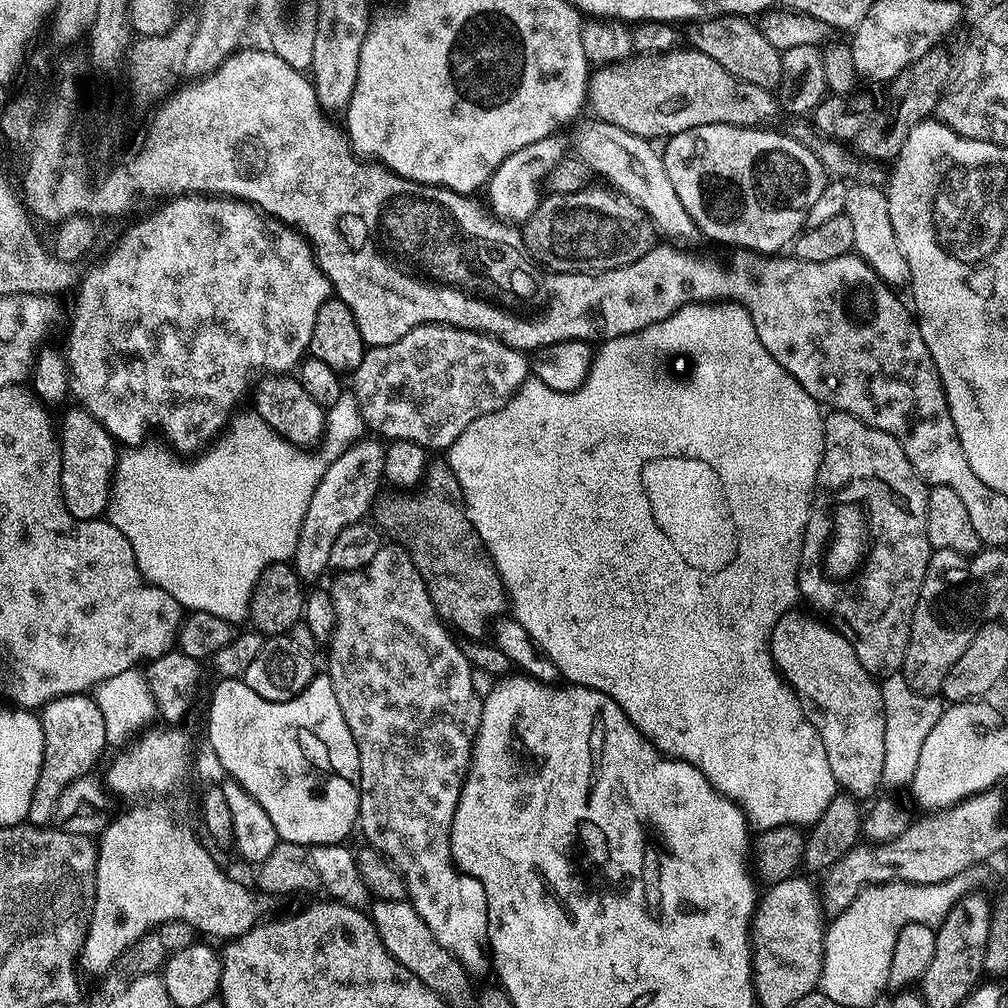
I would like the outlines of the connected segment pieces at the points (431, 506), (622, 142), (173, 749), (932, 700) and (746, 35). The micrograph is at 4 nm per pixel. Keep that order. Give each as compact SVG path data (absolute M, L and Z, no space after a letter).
M433 463L425 473L422 488L428 493L417 491L415 494L392 494L396 496L385 495L377 499L375 523L408 551L445 625L476 640L487 628L489 631L490 622L496 622L505 615L510 604L508 591L504 589L502 578L482 538L466 514L458 478L454 478L447 463Z
M592 122L592 125L580 136L580 152L585 164L591 166L597 177L605 176L607 183L617 192L621 192L634 206L641 208L657 233L665 236L665 241L676 246L696 244L702 240L702 233L696 223L686 214L686 206L678 199L674 185L670 183L670 174L666 174L666 166L661 149L645 136L630 134L630 130L622 130L622 126Z
M157 726L149 727L147 730L141 731L135 738L129 739L127 743L119 749L120 752L112 760L112 765L108 768L108 788L116 796L121 796L126 803L132 804L125 812L120 812L108 825L103 828L98 836L98 847L96 849L96 897L94 898L94 906L92 907L92 917L88 923L88 933L84 939L84 945L80 947L78 955L78 964L81 969L84 968L90 975L96 978L103 977L108 971L108 967L123 954L134 942L138 942L138 938L145 936L147 932L153 931L166 922L174 922L181 920L186 922L192 928L195 928L197 933L204 934L209 932L212 936L217 936L220 942L235 940L237 936L246 934L258 922L256 916L256 896L257 893L247 888L244 884L239 884L236 880L231 880L226 873L220 869L220 864L204 849L202 841L196 837L196 832L188 824L183 824L178 817L172 813L172 804L168 799L175 794L176 788L180 788L184 784L184 779L188 776L188 771L192 768L192 740L183 732L180 726L164 726L168 728L156 728Z
M903 673L887 676L881 683L883 712L886 720L883 734L883 762L881 785L886 788L907 787L918 766L922 744L934 728L944 709L943 701L936 696L920 695L906 682Z
M718 16L714 20L703 21L697 28L700 28L696 32L699 47L718 61L731 76L769 90L781 87L784 79L784 67L780 61L782 52L766 40L749 17Z

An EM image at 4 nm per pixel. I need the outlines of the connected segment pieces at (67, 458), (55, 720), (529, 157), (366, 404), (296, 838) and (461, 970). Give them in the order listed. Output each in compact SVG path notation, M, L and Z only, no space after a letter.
M73 406L64 418L64 426L58 430L60 442L60 493L66 502L66 510L75 520L98 520L108 511L108 502L112 498L113 477L118 461L117 441L113 440L102 426L85 408Z
M91 695L63 696L44 705L39 713L44 731L44 762L34 798L30 800L27 823L48 826L56 819L56 811L63 794L76 780L83 780L100 760L104 748L109 747L106 738L106 722L102 710L98 710Z
M553 134L518 150L488 180L486 193L488 192L488 204L491 215L497 220L513 226L523 225L534 214L534 210L540 205L542 191L540 183L544 184L552 175L553 168L565 159L563 135Z
M423 324L398 338L398 342L369 347L351 377L351 387L360 403L365 425L381 432L378 433L381 437L388 436L389 441L409 440L425 450L447 450L470 422L504 408L529 376L529 357L487 332L455 328L452 324Z
M313 675L310 683L308 683L297 696L291 696L289 700L267 700L266 698L262 698L258 694L254 694L254 690L250 690L250 686L246 686L243 679L240 678L224 678L221 679L219 683L220 685L212 692L212 705L208 708L208 744L212 747L212 752L216 755L217 762L228 771L227 775L235 780L237 784L241 784L241 786L254 798L254 802L258 802L258 806L262 806L262 810L266 810L266 814L270 817L270 822L274 822L274 830L276 831L277 837L279 837L283 843L303 844L305 846L311 846L313 844L345 843L345 841L349 839L347 836L351 834L352 828L354 832L354 829L357 827L360 814L360 767L358 766L358 746L354 746L354 734L350 734L350 726L346 726L346 718L342 718L342 710L338 706L338 698L334 698L334 686L330 682L328 675Z
M373 899L370 904L370 915L372 924L376 928L376 933L380 935L380 941L386 946L386 950L393 958L402 966L406 966L406 970L410 970L410 974L418 977L423 984L430 986L430 990L434 990L434 994L438 994L449 1002L455 1000L464 1000L468 996L470 984L470 973L463 964L456 959L438 943L438 938L434 938L434 934L430 934L430 926L426 926L426 922L422 922L422 918L414 910L414 906L408 900L377 900Z

